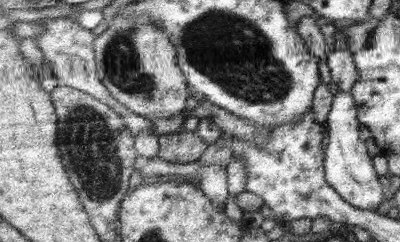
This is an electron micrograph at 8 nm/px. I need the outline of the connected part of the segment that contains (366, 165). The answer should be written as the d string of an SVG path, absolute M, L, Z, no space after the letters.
M338 88L333 96L331 110L324 122L328 134L328 146L325 155L326 179L346 201L359 209L377 210L382 205L384 185L372 163L366 141L360 139L361 122L358 117L358 105L353 93Z

